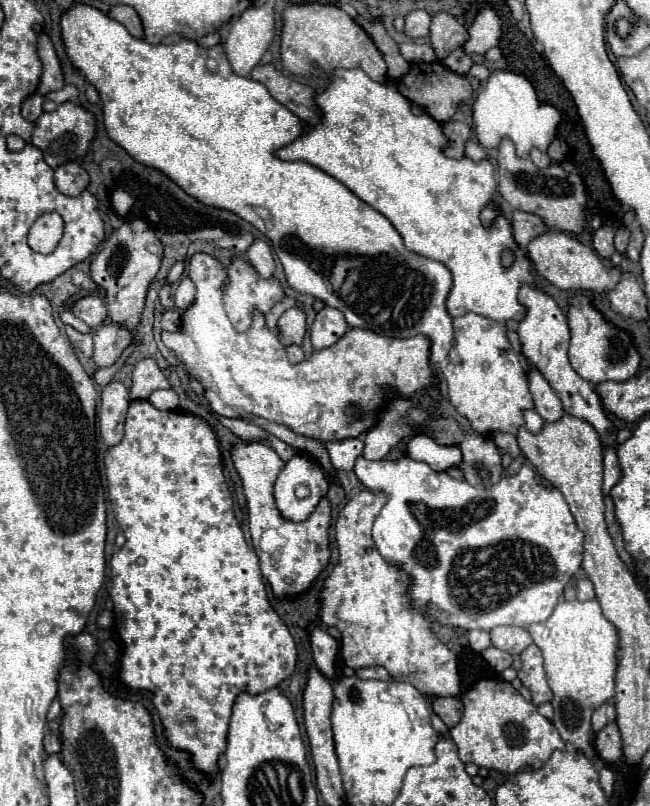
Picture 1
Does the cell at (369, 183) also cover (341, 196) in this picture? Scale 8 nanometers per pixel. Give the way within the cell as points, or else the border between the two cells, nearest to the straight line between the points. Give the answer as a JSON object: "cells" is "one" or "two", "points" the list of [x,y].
{"cells":"two","points":[[315,167],[325,171],[331,177],[335,177],[349,191],[355,193],[361,201],[365,201],[367,205],[377,209],[387,219]]}

